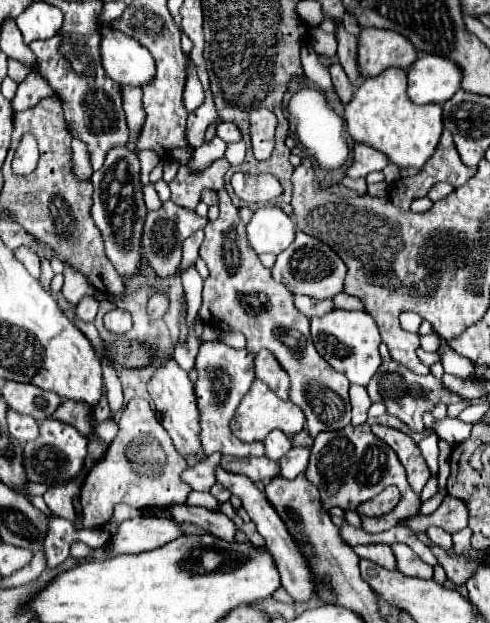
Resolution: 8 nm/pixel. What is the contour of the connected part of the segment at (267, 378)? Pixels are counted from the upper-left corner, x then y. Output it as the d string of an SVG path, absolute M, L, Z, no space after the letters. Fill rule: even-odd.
M260 351L254 359L254 373L256 379L264 381L280 399L288 399L288 375L278 367L278 361L274 361L274 355L270 351Z

